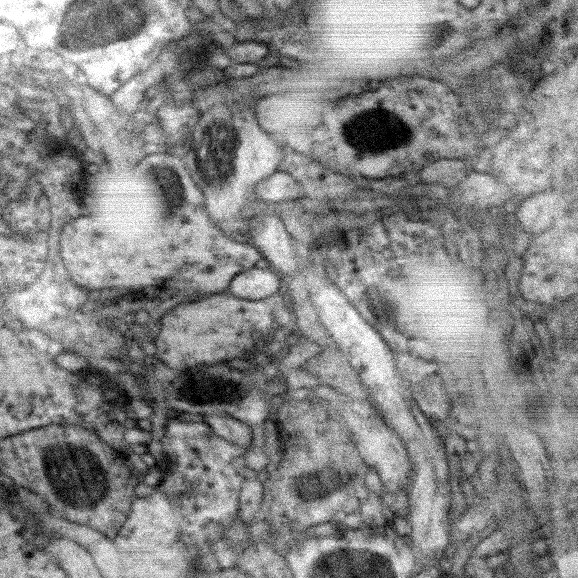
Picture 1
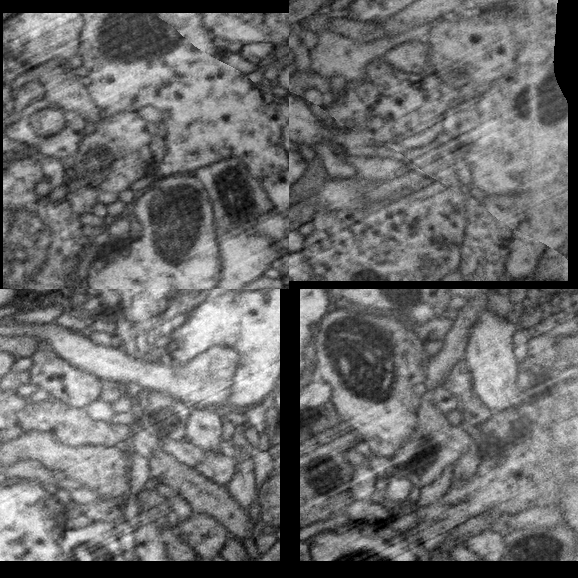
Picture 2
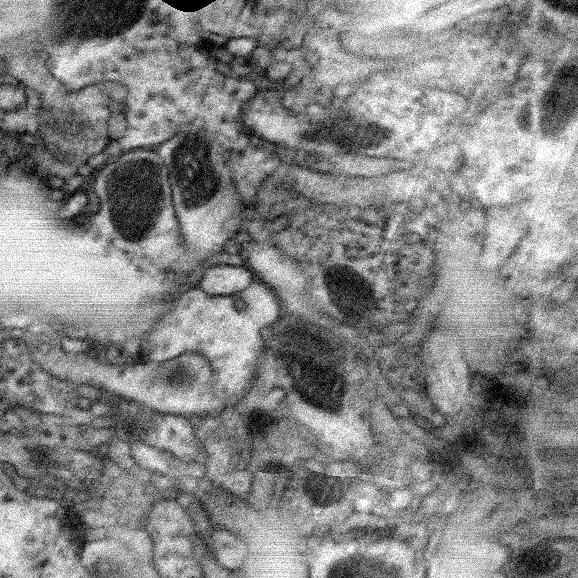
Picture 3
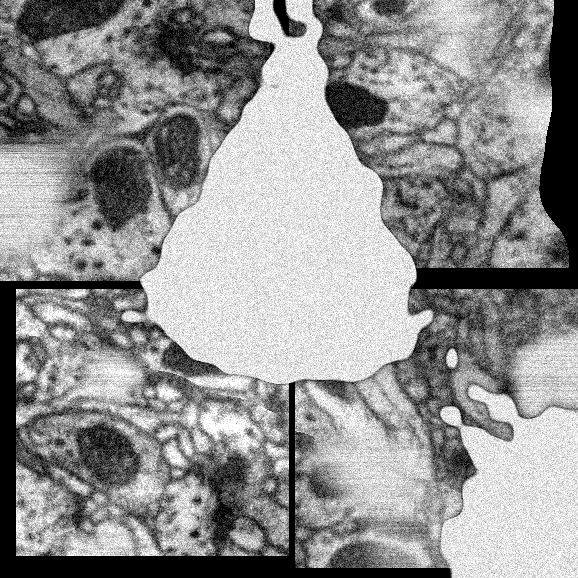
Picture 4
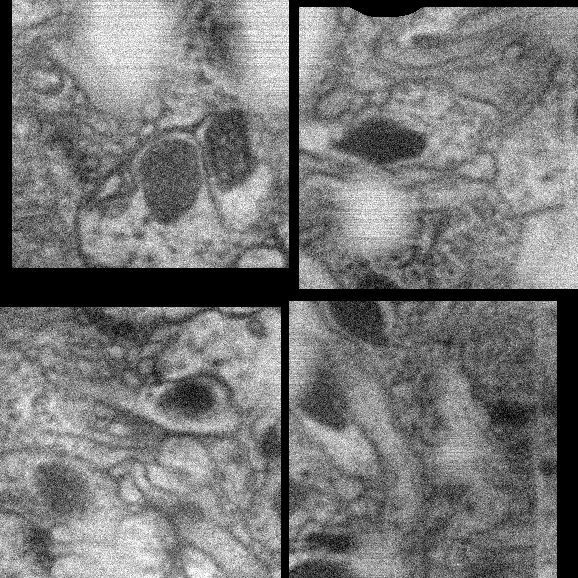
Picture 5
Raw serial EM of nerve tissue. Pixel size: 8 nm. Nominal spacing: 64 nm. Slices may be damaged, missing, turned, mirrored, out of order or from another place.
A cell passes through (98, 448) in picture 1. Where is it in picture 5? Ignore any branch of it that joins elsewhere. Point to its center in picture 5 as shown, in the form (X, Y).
(76, 496)

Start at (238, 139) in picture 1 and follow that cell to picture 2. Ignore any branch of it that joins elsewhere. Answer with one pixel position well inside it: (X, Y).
(237, 198)

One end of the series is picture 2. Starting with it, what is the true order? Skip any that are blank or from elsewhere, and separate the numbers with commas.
2, 3, 5, 4, 1

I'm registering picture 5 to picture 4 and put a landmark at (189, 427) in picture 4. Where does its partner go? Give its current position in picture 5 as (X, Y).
(145, 463)

